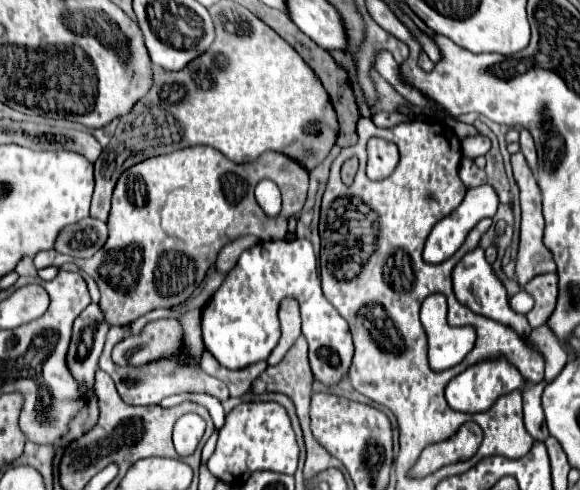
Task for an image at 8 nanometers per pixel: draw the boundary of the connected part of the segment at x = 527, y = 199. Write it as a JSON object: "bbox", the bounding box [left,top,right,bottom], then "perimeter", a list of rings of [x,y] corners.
{"bbox":[512,153,556,285],"perimeter":[[[514,153],[512,155],[512,171],[514,179],[520,187],[520,207],[522,207],[522,223],[520,223],[520,243],[518,243],[518,255],[516,255],[516,281],[518,285],[526,285],[532,277],[540,273],[550,273],[556,271],[556,263],[552,259],[552,253],[544,247],[542,235],[544,235],[544,217],[542,217],[542,195],[540,187],[536,183],[534,173],[530,171],[524,155]]]}

